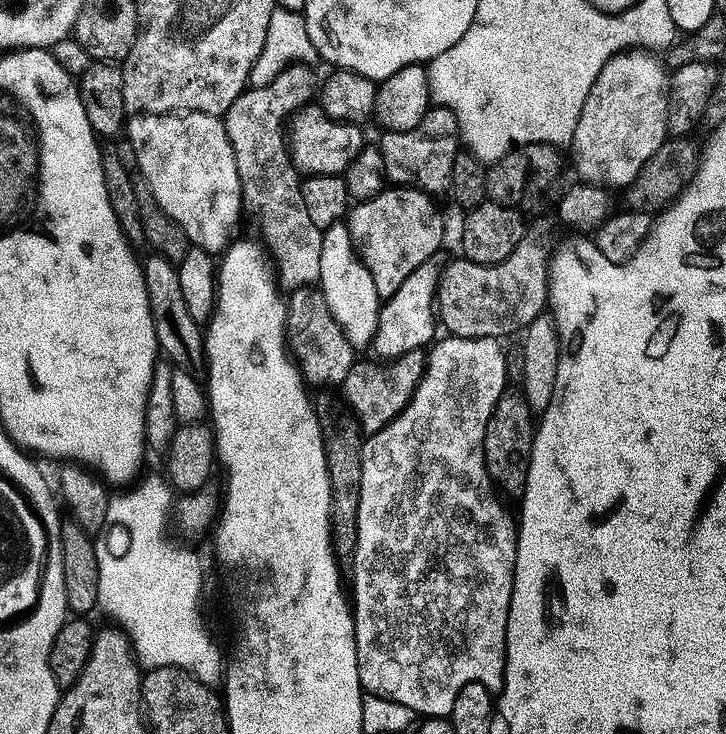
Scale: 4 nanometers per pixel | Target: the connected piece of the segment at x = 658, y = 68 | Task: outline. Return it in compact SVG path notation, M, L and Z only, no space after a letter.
M648 50L621 52L596 80L570 145L576 172L585 185L609 190L631 188L650 158L668 143L670 72L659 59L663 60Z

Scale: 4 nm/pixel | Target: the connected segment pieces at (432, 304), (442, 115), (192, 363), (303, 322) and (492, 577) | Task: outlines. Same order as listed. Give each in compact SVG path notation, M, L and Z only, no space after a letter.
M440 254L431 256L402 284L401 290L396 291L395 296L387 299L381 307L379 326L372 343L372 351L378 357L395 362L412 351L429 347L435 341L436 328L438 332L436 301L440 277L446 264L442 257Z
M433 107L427 118L409 132L384 132L378 141L382 158L386 158L389 185L413 188L427 196L441 198L456 180L456 155L462 150L460 123L451 108Z
M152 254L149 257L144 264L144 277L146 278L146 290L150 294L154 326L158 330L160 351L177 369L194 370L197 364L203 365L206 360L205 333L198 321L190 314L186 306L186 298L182 298L182 282L177 265L165 256Z
M297 288L291 293L292 304L287 305L287 331L290 333L290 348L298 361L298 367L307 383L343 385L345 378L357 367L357 349L346 338L342 326L333 318L324 293L311 288Z
M448 336L441 344L440 342L441 340L427 353L425 374L404 412L386 425L380 433L365 439L362 454L362 498L358 510L358 550L354 565L354 573L356 572L354 615L360 684L369 697L381 696L382 699L389 700L387 702L389 705L401 710L409 708L410 711L417 712L420 718L451 717L456 695L460 693L461 688L471 684L486 686L493 694L503 689L504 671L508 665L508 623L516 577L518 524L513 513L511 516L504 509L503 502L496 497L496 492L492 489L494 480L484 457L488 423L492 421L496 407L506 395L504 387L508 384L508 356L500 345L503 343L496 338L483 340Z

